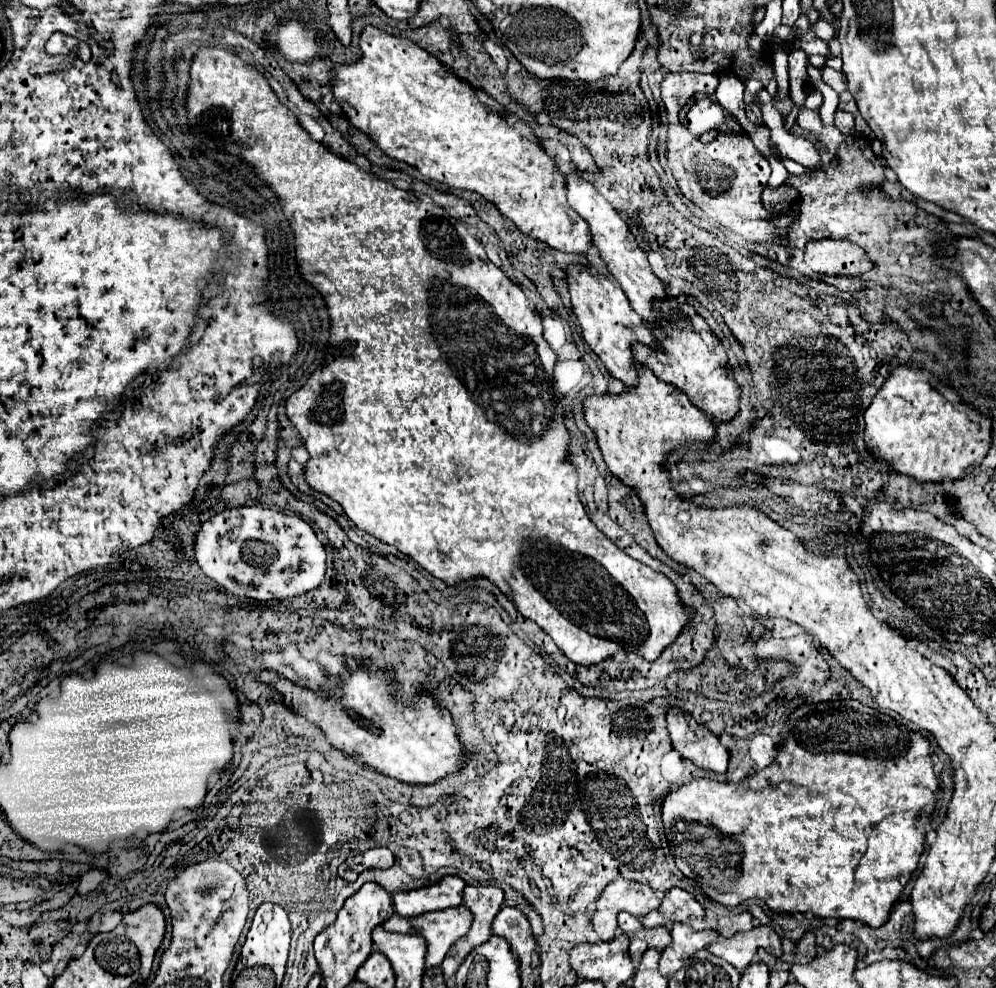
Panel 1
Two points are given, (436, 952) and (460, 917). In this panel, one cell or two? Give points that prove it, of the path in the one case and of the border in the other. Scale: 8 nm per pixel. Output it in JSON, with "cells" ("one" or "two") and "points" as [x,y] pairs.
{"cells":"one","points":[[452,926]]}

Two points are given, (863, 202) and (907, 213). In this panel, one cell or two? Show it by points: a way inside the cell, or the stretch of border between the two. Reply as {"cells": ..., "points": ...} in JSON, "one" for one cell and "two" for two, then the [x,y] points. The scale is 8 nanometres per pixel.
{"cells":"one","points":[[886,211]]}

